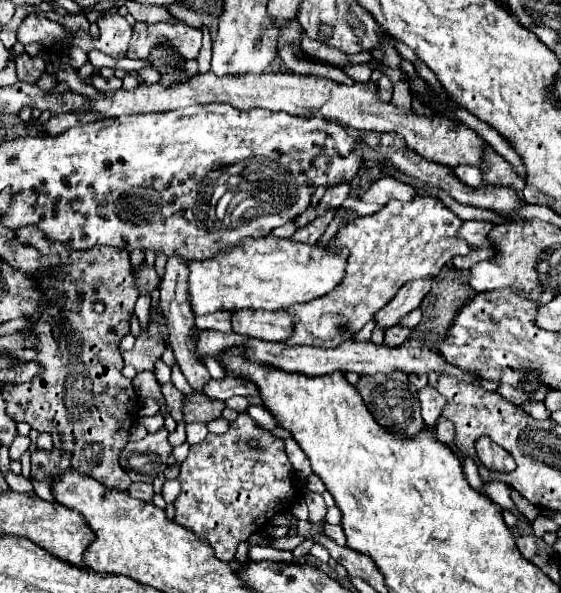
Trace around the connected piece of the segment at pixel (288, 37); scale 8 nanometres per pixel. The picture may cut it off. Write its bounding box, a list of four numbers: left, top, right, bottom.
[279,21,355,85]

